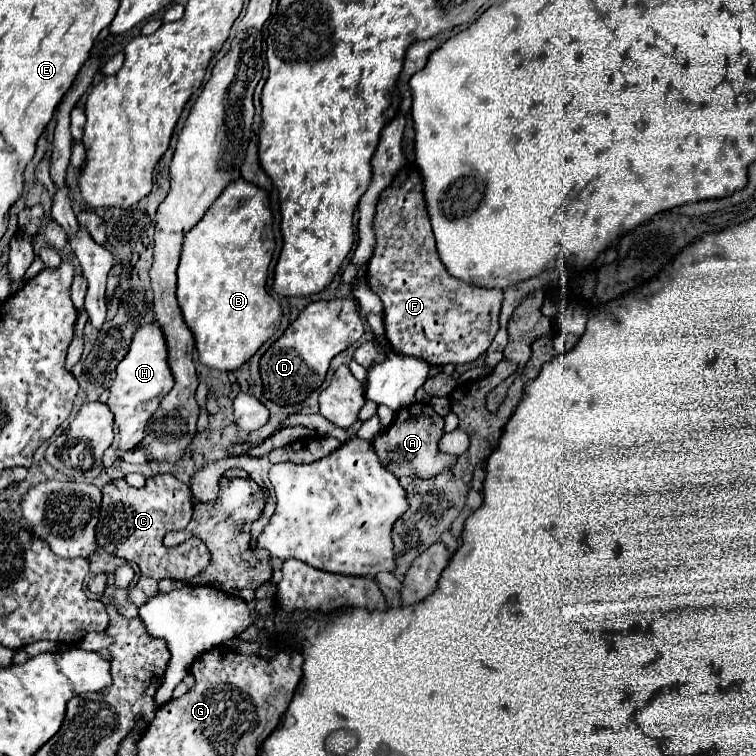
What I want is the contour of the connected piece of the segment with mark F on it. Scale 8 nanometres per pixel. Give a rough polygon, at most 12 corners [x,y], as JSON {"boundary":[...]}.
{"boundary":[[407,164],[379,196],[367,284],[393,352],[465,364],[503,292],[447,274]]}

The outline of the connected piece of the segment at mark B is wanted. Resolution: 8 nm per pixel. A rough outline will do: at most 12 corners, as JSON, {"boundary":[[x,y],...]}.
{"boundary":[[231,182],[185,236],[199,362],[237,370],[281,324],[269,194]]}

